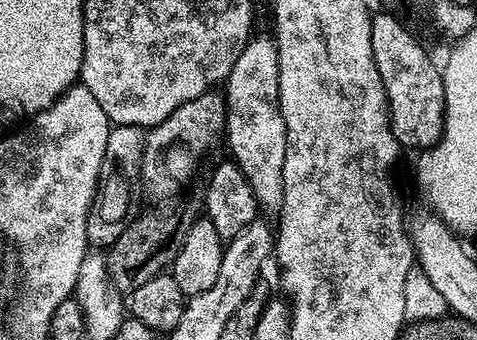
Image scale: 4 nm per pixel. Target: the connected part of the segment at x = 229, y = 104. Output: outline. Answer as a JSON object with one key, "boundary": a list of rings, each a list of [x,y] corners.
{"boundary":[[[249,37],[247,44],[242,48],[242,56],[234,60],[234,68],[226,79],[226,139],[231,161],[235,162],[246,176],[250,190],[254,192],[254,200],[261,211],[272,210],[279,212],[284,199],[284,177],[282,164],[286,164],[286,124],[280,107],[278,96],[278,52],[276,43],[271,37]]]}

